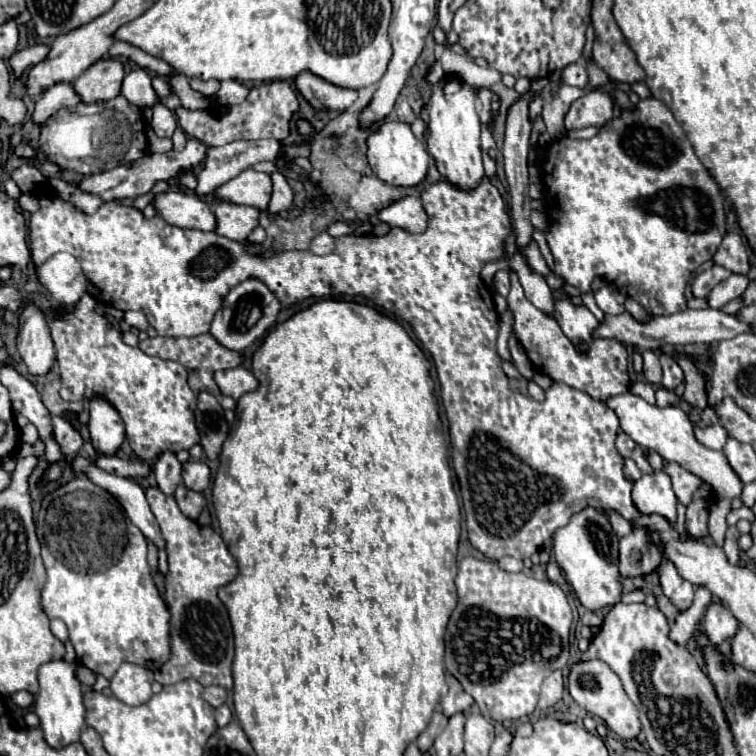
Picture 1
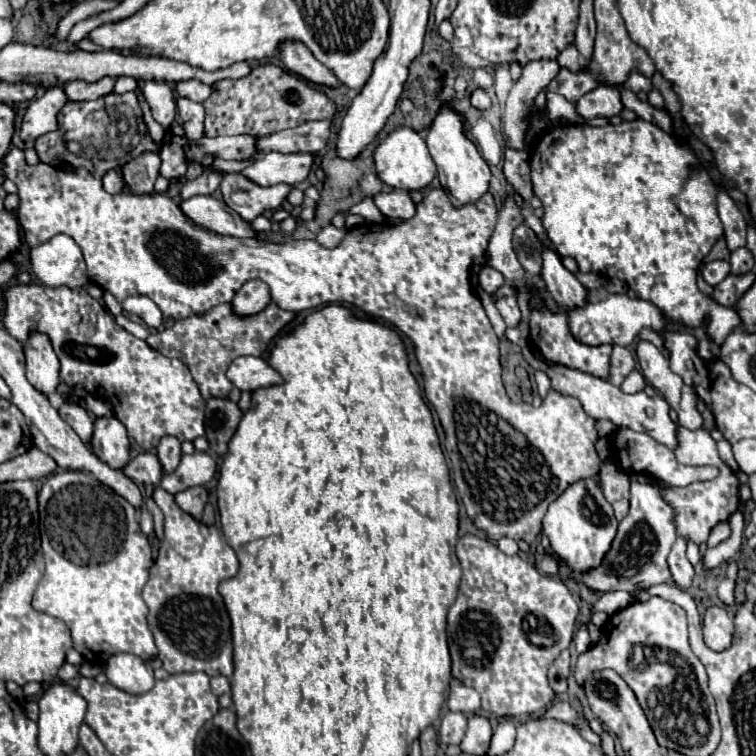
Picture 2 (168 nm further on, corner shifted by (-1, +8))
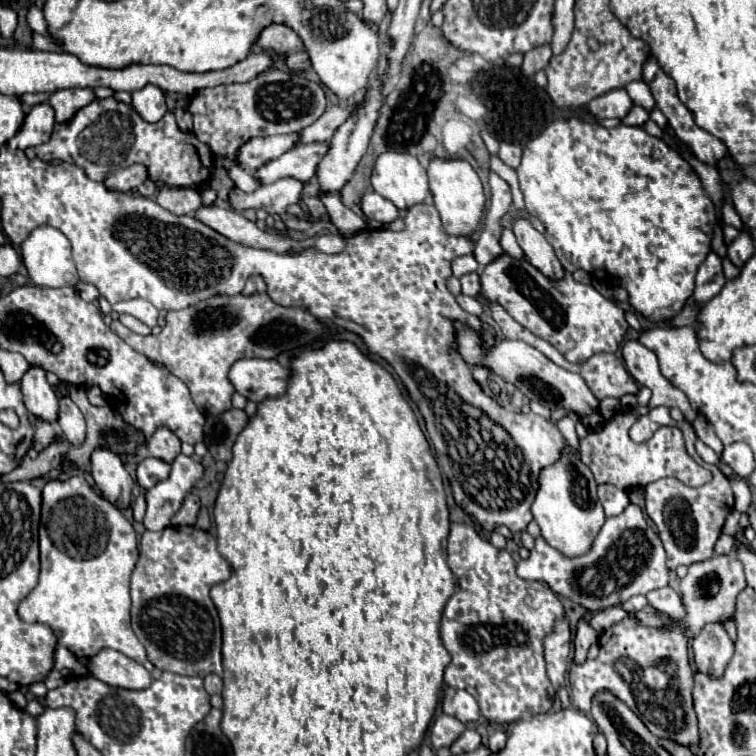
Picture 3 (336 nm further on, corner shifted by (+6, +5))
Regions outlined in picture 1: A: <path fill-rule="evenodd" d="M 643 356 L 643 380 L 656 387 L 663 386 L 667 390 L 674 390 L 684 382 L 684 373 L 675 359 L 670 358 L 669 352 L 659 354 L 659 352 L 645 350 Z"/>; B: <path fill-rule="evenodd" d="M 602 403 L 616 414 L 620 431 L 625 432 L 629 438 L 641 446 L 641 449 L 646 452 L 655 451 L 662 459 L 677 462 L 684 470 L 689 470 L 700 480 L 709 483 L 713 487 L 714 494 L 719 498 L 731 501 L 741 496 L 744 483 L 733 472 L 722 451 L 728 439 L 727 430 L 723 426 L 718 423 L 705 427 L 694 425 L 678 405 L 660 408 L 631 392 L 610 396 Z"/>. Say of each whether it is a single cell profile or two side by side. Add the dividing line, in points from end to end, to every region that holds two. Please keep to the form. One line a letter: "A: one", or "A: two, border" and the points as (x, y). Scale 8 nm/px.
A: two, border (659, 354), (662, 371), (661, 385)
B: two, border (694, 425), (693, 434), (700, 443), (711, 449), (721, 451)

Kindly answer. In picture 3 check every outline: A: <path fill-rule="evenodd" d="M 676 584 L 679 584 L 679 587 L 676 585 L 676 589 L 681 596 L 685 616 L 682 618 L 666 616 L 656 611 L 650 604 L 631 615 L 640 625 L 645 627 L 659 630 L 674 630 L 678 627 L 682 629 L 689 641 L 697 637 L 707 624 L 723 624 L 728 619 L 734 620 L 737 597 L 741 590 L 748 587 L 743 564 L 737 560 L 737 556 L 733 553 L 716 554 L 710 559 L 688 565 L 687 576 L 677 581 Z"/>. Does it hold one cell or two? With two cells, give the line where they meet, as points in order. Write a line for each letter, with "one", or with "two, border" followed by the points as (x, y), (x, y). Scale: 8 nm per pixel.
A: one

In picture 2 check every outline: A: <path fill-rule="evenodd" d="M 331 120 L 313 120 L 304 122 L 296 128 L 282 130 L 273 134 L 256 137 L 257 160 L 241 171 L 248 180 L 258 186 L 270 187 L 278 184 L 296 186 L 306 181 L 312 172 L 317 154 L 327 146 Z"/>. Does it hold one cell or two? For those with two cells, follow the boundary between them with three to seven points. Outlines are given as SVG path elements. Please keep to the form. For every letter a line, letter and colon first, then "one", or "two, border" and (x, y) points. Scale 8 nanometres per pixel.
A: two, border (258, 154), (263, 154), (267, 151), (279, 151), (282, 153), (309, 152), (315, 155)

